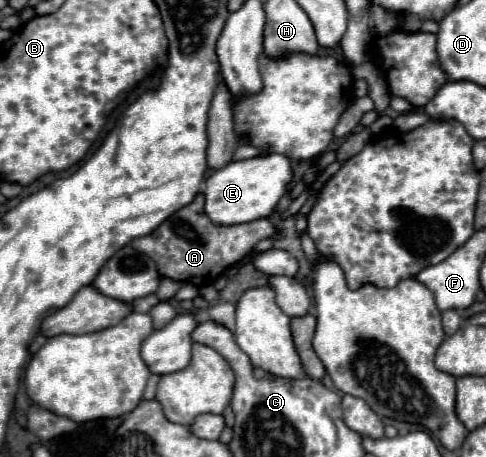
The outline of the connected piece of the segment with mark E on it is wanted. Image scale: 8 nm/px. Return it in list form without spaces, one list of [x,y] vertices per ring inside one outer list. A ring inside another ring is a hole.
[[[269,153],[263,157],[231,161],[223,169],[217,169],[207,179],[205,213],[217,225],[237,225],[269,217],[275,211],[279,199],[287,193],[291,181],[293,181],[293,161],[287,155]]]

